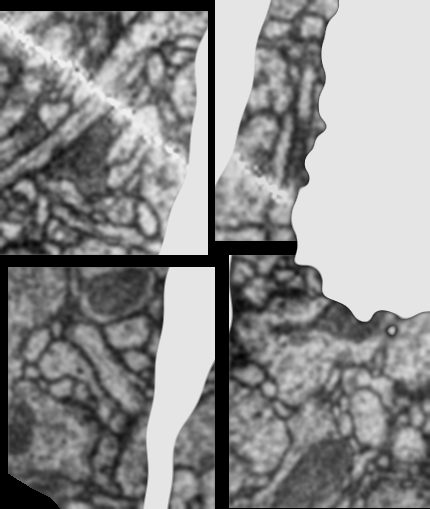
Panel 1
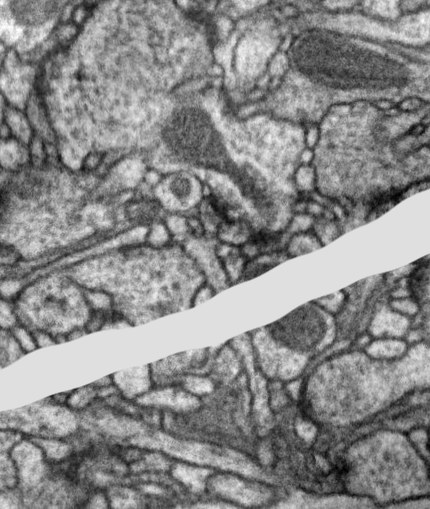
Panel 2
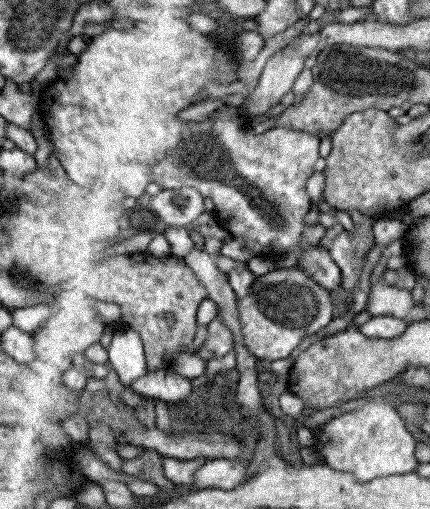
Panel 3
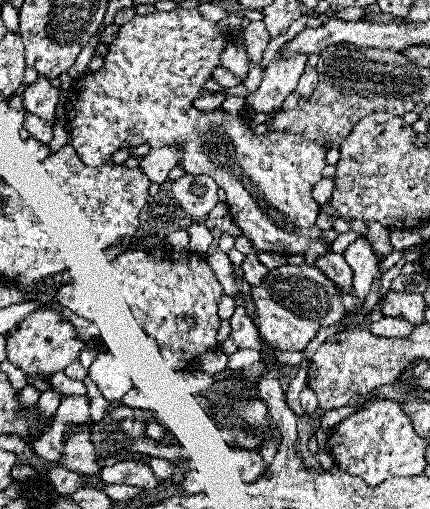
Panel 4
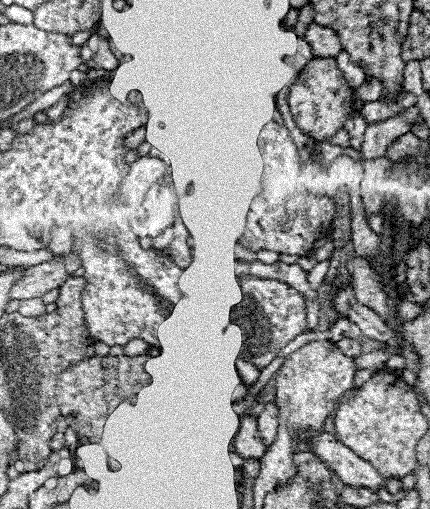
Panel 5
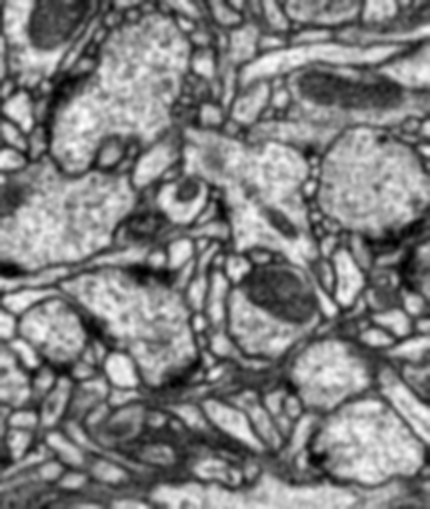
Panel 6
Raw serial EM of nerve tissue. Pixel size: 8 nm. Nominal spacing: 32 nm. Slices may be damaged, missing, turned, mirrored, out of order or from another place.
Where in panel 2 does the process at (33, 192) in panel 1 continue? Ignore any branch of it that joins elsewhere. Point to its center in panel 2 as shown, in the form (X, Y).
(265, 456)

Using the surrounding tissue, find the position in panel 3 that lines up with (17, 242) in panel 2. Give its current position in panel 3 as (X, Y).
(34, 261)

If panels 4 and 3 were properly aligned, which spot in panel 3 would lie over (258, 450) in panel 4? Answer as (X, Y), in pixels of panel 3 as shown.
(235, 455)

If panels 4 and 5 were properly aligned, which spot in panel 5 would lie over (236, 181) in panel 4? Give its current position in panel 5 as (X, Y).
(131, 258)

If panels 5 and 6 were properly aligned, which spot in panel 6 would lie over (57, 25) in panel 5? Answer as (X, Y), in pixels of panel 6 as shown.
(0, 59)

